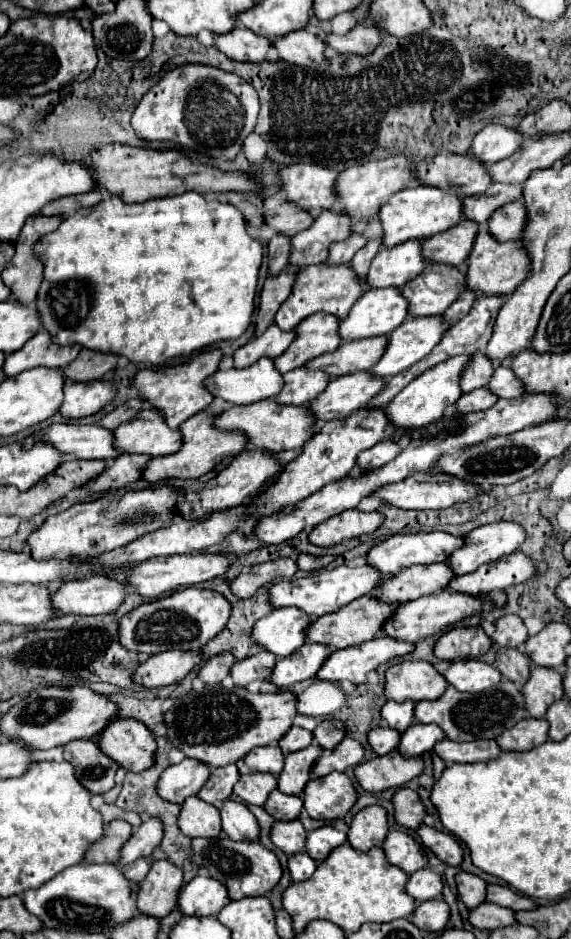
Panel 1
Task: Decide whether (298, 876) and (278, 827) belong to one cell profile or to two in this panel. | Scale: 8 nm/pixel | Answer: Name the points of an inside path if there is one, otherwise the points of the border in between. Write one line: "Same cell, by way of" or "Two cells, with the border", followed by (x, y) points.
Two cells, with the border (289, 857), (293, 856), (293, 854), (298, 854), (299, 852), (306, 851)

